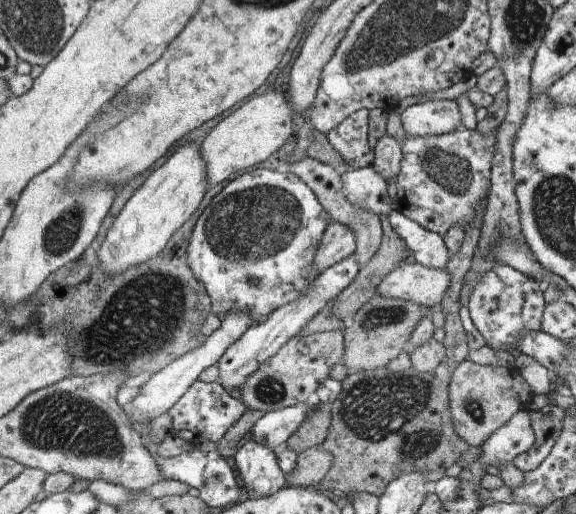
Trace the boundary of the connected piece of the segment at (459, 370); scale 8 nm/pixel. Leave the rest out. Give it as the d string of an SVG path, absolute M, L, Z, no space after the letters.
M469 357L459 362L455 371L452 371L451 381L448 385L448 408L453 414L453 425L461 439L465 439L469 446L480 446L494 431L507 423L509 419L523 409L525 399L533 395L531 388L517 373L515 369L507 366L490 366L475 363Z

